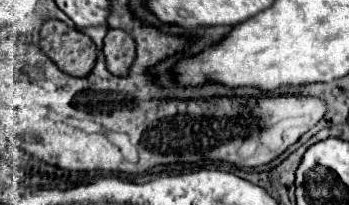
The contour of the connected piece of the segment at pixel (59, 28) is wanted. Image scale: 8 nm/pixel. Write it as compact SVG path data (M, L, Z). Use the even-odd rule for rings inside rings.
M51 19L51 21L47 21L41 27L41 47L43 47L43 53L47 57L51 57L57 63L57 67L63 69L63 71L67 71L69 75L85 77L87 73L91 73L91 69L97 63L97 49L95 49L95 43L91 41L91 37L87 37L79 29L67 27L59 19Z

